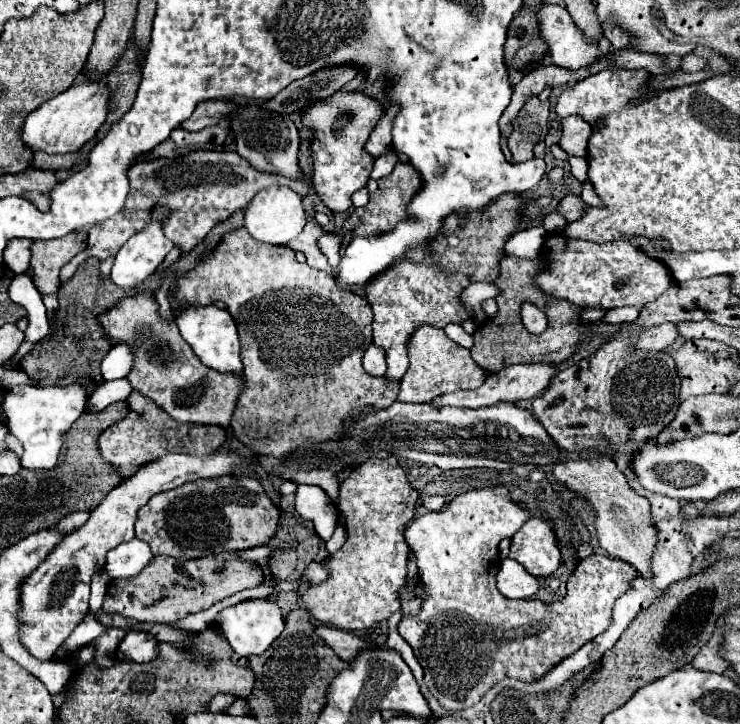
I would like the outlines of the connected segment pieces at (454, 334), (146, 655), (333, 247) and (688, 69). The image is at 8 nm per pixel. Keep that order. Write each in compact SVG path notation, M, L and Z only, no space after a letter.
M449 323L449 325L443 327L443 331L445 331L445 335L447 335L449 339L453 339L455 343L459 343L461 347L465 347L465 349L471 349L471 347L473 347L473 337L467 333L467 341L465 341L465 331L463 331L461 325Z
M129 633L123 643L117 649L117 657L121 661L135 661L135 663L147 663L157 657L157 639L149 633Z
M325 231L319 239L319 247L325 253L325 257L329 259L329 265L335 267L339 263L339 251L343 245L343 235L335 233L335 231Z
M689 53L689 55L685 55L683 59L681 59L681 71L685 71L685 73L697 73L697 71L701 71L703 67L705 67L705 59L703 57L697 57L697 55L693 55L693 53Z

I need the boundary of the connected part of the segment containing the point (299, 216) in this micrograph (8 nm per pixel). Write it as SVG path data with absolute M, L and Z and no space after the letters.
M272 186L259 191L245 209L245 229L253 239L269 245L286 245L302 231L305 223L307 215L301 205L301 195L287 186Z

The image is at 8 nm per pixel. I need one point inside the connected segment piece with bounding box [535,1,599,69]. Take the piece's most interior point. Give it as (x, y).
(568, 48)

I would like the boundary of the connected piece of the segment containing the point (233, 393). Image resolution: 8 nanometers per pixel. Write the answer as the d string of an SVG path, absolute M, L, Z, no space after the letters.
M145 293L131 299L121 299L117 307L101 315L101 325L105 327L105 333L113 343L135 345L135 367L127 375L133 389L153 399L177 421L229 427L237 397L245 389L245 377L237 377L237 387L227 389L223 385L225 375L205 367L197 359L195 351L179 335L175 321L165 323L159 317L159 305L153 295Z

